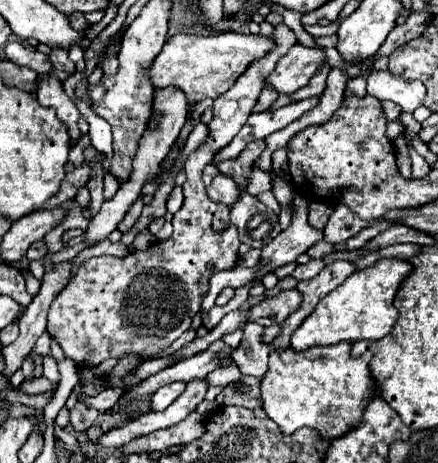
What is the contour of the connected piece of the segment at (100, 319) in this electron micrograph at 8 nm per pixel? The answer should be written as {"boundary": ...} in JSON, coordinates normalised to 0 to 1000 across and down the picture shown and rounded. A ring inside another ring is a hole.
{"boundary":[[[648,50],[630,54],[621,80],[630,84],[630,110],[621,110],[621,119],[612,119],[612,127],[594,127],[594,136],[575,136],[575,145],[566,145],[566,153],[534,179],[534,188],[521,192],[511,205],[502,205],[489,218],[489,231],[484,231],[489,253],[475,266],[475,292],[470,292],[466,309],[447,326],[438,326],[420,352],[420,369],[429,382],[425,395],[416,400],[420,404],[420,443],[393,469],[393,486],[397,486],[393,512],[379,521],[356,521],[333,542],[297,546],[283,559],[269,559],[256,551],[201,559],[178,581],[174,598],[128,637],[123,654],[114,659],[105,715],[114,719],[114,728],[123,728],[137,741],[142,758],[160,775],[169,775],[178,793],[196,793],[196,797],[219,793],[224,784],[233,784],[251,771],[274,775],[288,762],[320,762],[324,771],[352,771],[356,762],[374,758],[425,711],[434,711],[438,685],[457,667],[457,654],[461,654],[466,637],[475,633],[479,598],[498,585],[516,585],[516,581],[539,577],[543,533],[548,533],[539,490],[521,490],[507,503],[493,503],[479,490],[484,473],[493,473],[493,469],[507,469],[511,477],[525,473],[525,443],[493,438],[475,425],[470,404],[461,395],[461,365],[475,352],[484,352],[484,339],[493,335],[493,326],[516,317],[530,305],[530,296],[548,283],[548,274],[562,266],[562,257],[566,257],[566,248],[571,248],[575,231],[584,227],[589,205],[598,197],[594,171],[603,171],[603,162],[612,162],[612,153],[621,153],[621,145],[630,145],[630,127],[639,127],[639,119],[648,119],[648,110],[658,110],[658,102],[667,102],[676,93],[671,71]]]}

